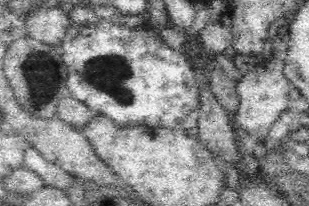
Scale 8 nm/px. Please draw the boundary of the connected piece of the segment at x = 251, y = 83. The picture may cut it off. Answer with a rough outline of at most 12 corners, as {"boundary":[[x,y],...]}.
{"boundary":[[276,35],[276,63],[238,83],[235,124],[266,143],[289,108],[282,66],[290,36]]}

